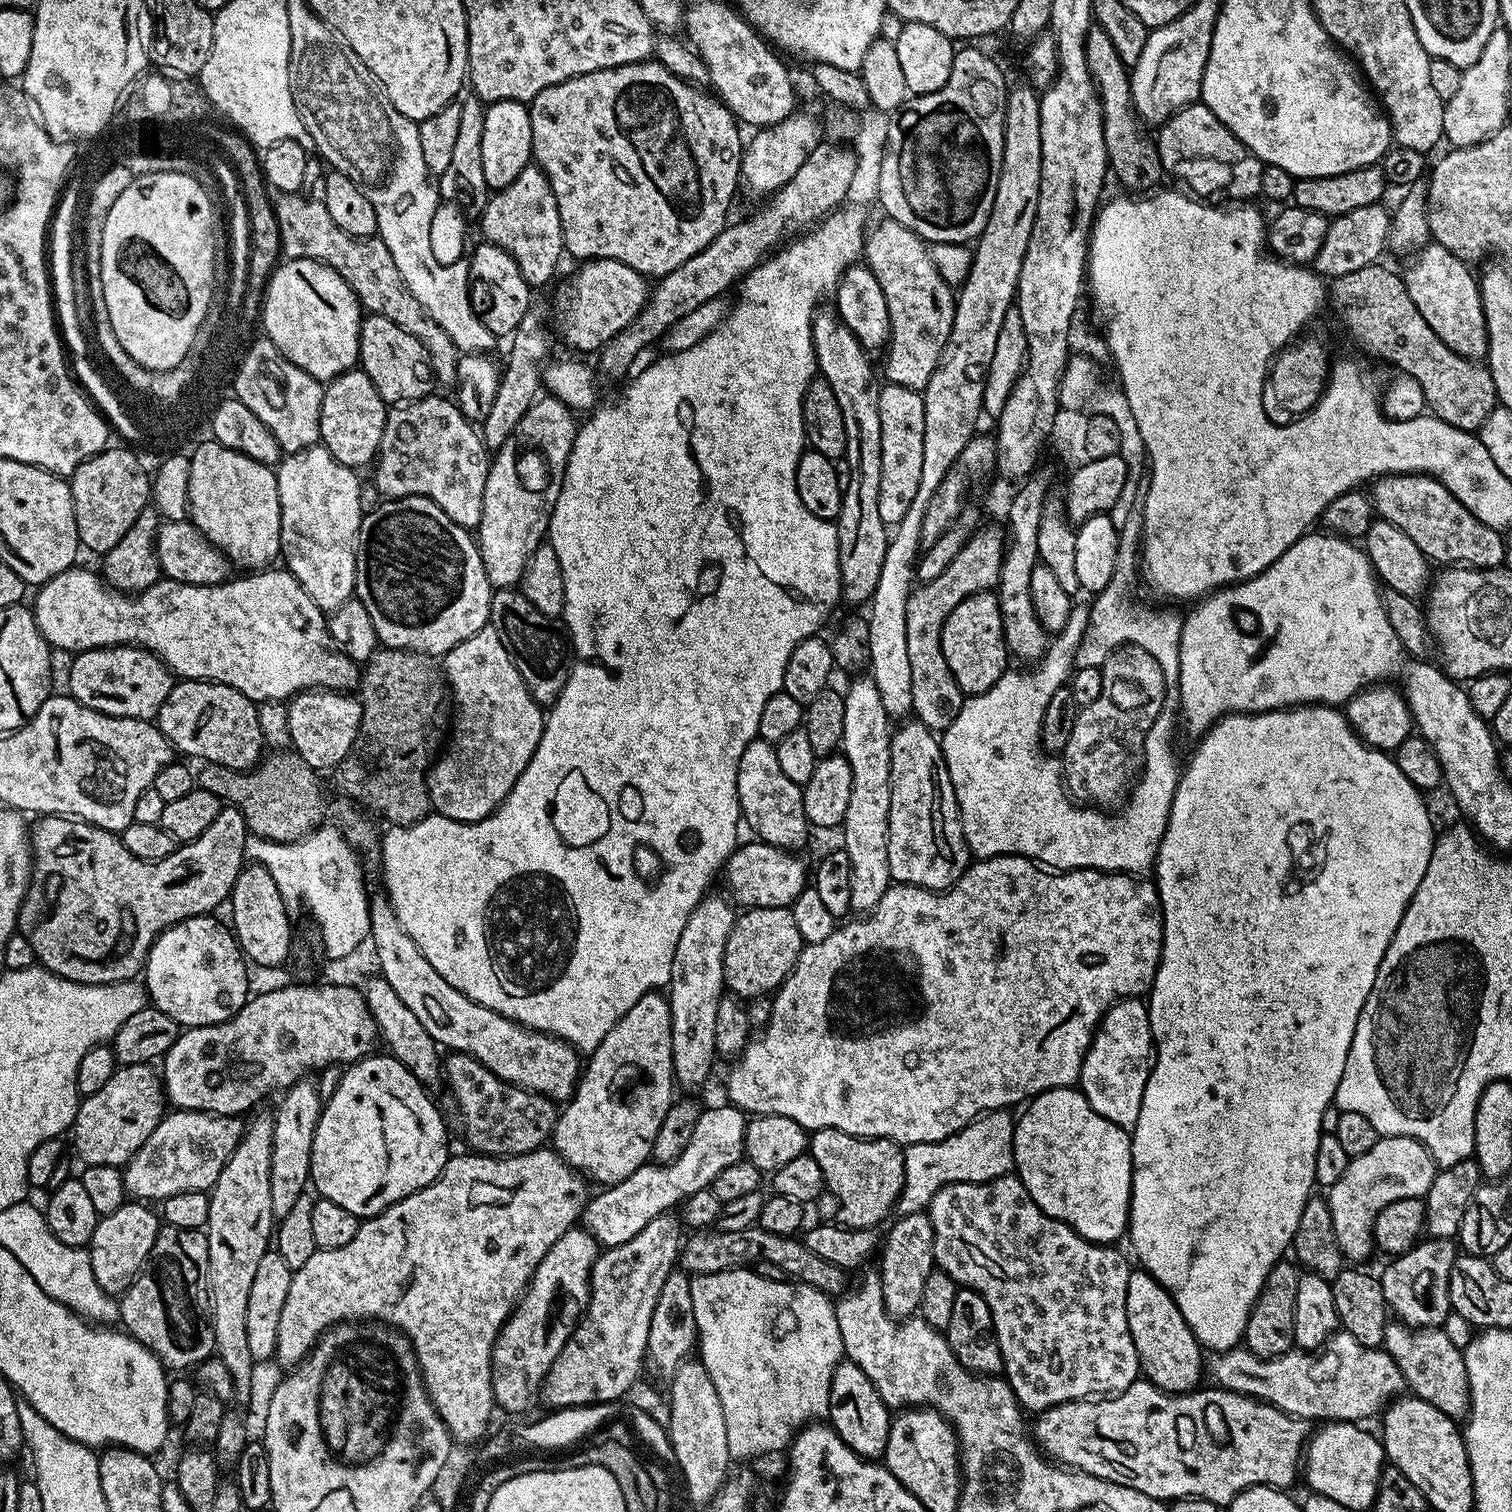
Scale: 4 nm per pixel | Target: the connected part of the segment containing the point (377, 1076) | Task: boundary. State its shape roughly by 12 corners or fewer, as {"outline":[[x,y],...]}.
{"outline":[[391,1054],[323,1101],[310,1184],[379,1216],[450,1155],[425,1085]]}

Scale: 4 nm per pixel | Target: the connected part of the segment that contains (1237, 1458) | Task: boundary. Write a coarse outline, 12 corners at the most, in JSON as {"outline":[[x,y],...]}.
{"outline":[[1219,1386],[1035,1417],[1045,1457],[1165,1502],[1291,1489],[1309,1421]]}

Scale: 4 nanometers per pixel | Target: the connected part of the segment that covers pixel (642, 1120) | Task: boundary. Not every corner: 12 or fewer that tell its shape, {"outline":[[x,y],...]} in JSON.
{"outline":[[668,997],[587,1057],[551,1147],[589,1181],[649,1163],[674,1103]]}

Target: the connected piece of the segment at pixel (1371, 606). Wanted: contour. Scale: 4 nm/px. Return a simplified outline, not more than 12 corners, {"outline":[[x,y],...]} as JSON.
{"outline":[[1309,531],[1180,631],[1179,719],[1343,706],[1406,661],[1368,553]]}

